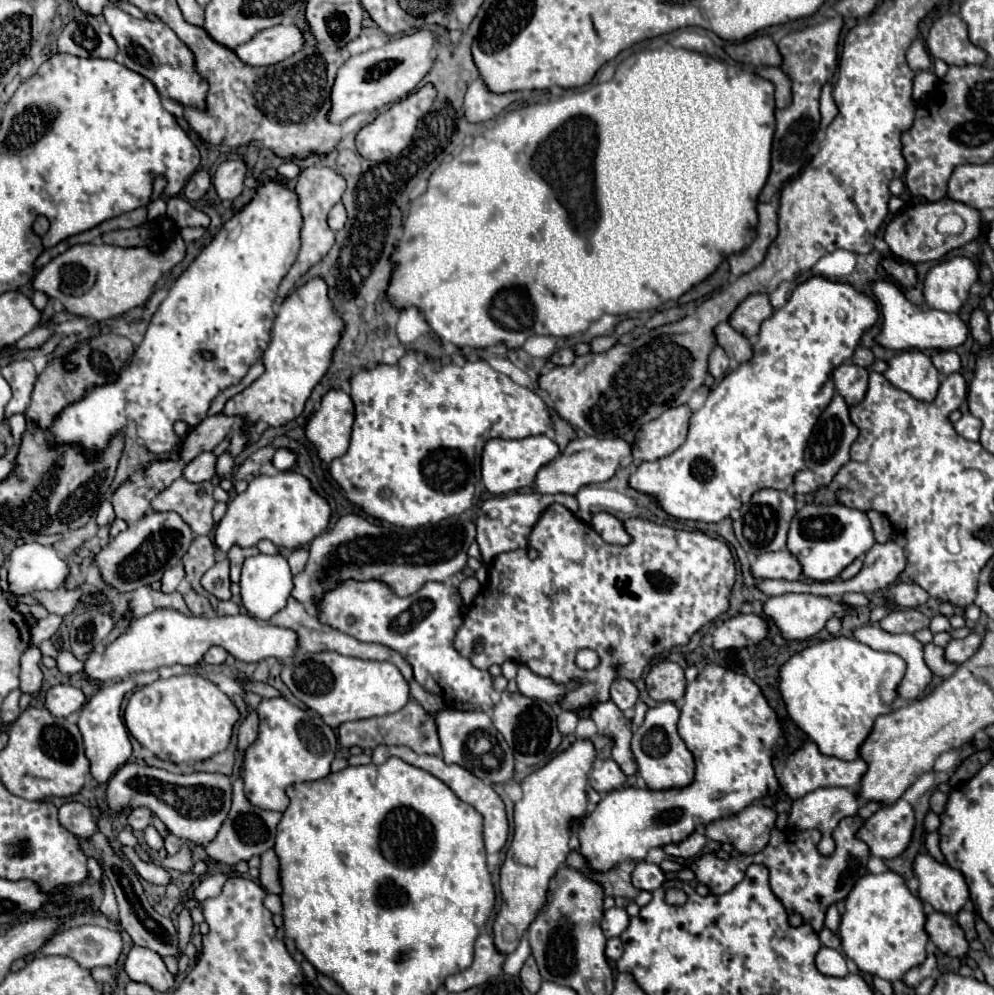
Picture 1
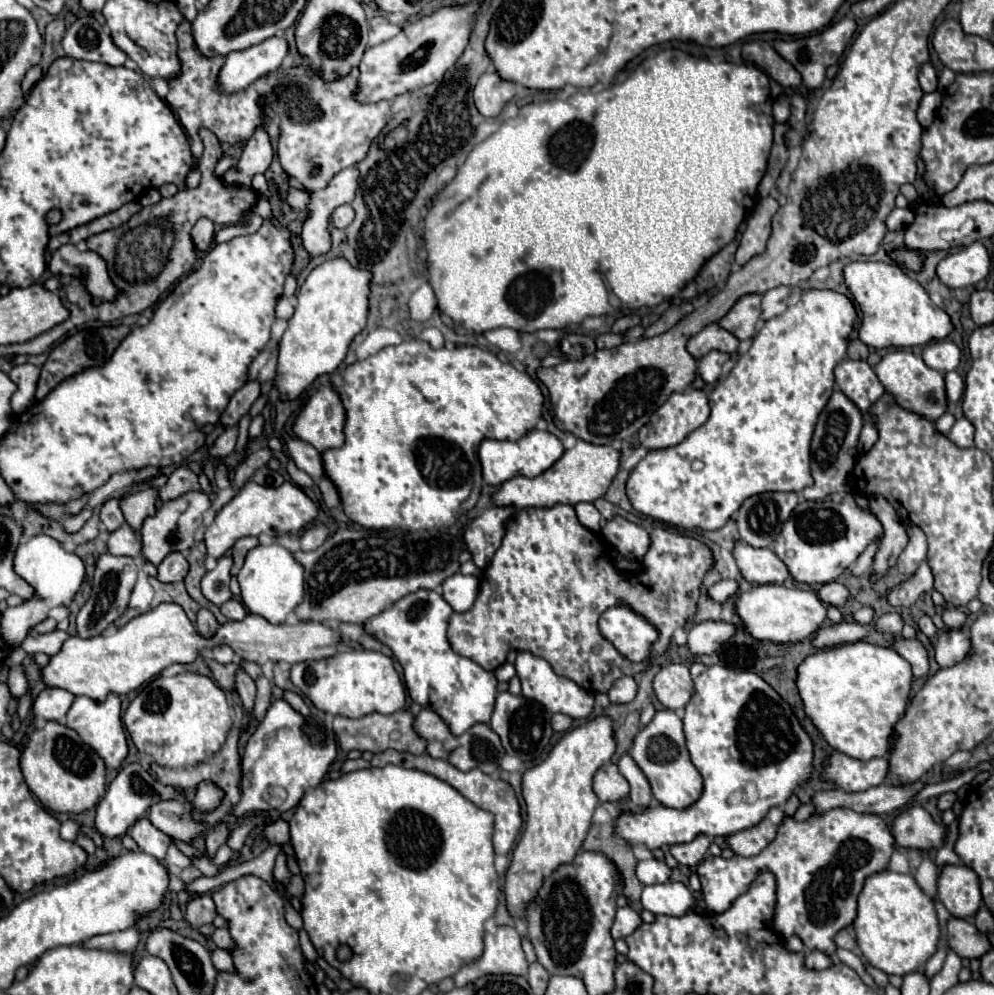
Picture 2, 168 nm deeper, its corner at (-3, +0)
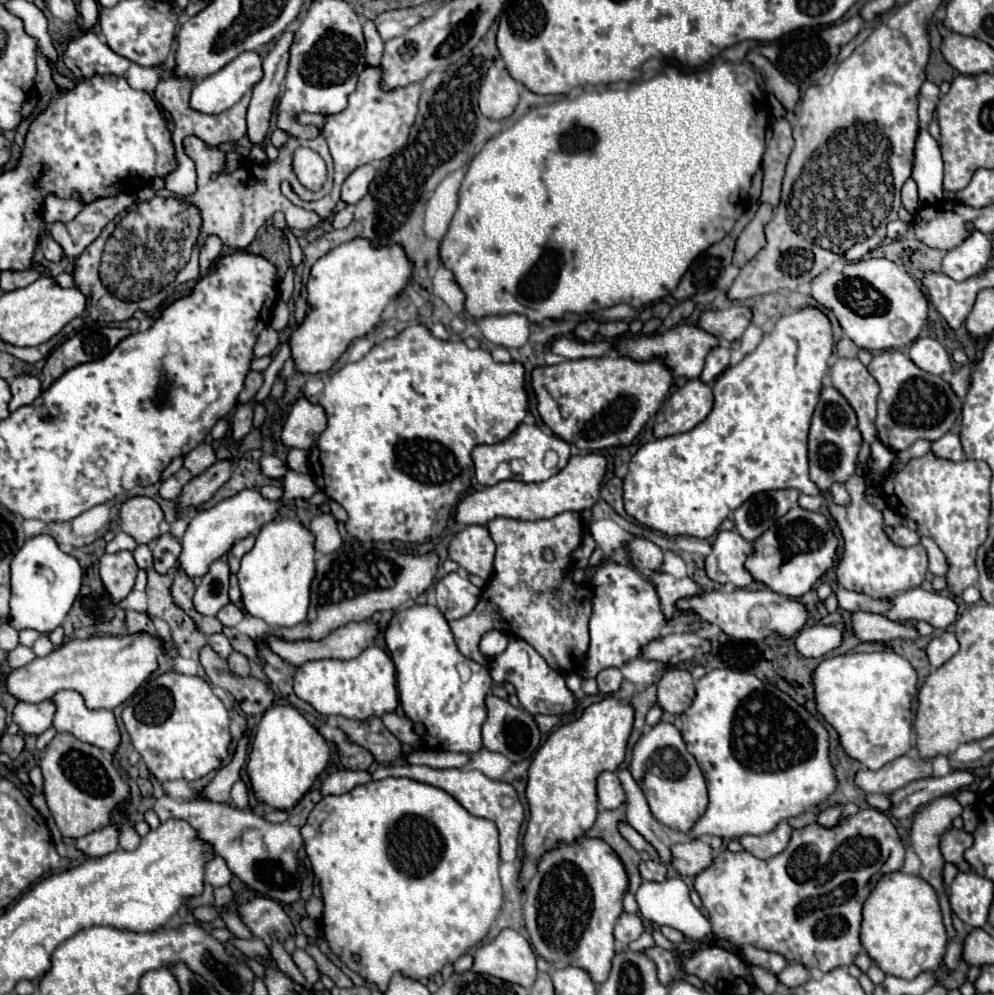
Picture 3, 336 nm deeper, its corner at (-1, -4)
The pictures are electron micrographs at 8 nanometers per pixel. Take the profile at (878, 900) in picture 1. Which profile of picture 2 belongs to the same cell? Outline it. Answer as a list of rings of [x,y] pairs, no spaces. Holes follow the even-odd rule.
[[[882,870],[866,878],[858,896],[858,914],[852,926],[856,932],[856,944],[866,962],[888,976],[906,976],[922,970],[928,958],[936,952],[940,938],[934,902],[918,888],[912,874],[898,874],[890,870]]]

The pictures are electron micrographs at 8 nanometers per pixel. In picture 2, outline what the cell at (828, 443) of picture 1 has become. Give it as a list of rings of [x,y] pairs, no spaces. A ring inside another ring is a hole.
[[[836,390],[832,394],[832,398],[828,400],[826,408],[820,412],[814,436],[812,436],[812,478],[814,484],[804,488],[802,494],[806,500],[822,500],[834,492],[846,492],[846,478],[850,474],[850,470],[854,468],[854,460],[856,460],[856,446],[858,446],[858,438],[864,426],[864,416],[858,410],[858,406],[846,398],[840,390]]]

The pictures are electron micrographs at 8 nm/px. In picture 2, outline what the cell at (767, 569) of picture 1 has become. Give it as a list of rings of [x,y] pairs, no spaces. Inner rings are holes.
[[[738,542],[734,548],[736,564],[742,576],[754,584],[784,584],[790,578],[790,572],[770,548],[752,548],[744,542]]]

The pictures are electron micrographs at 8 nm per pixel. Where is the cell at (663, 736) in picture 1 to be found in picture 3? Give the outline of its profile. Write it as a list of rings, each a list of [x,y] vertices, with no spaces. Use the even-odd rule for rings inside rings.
[[[660,722],[652,726],[648,734],[644,734],[636,746],[630,766],[632,776],[636,776],[648,804],[652,810],[652,816],[682,834],[688,834],[696,820],[706,812],[708,806],[708,792],[706,782],[702,776],[702,770],[696,762],[696,758],[686,750],[686,744],[682,740],[682,734],[678,728],[670,722]]]

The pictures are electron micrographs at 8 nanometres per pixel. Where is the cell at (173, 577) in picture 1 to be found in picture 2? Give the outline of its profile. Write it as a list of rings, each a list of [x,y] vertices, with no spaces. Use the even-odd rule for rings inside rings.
[[[170,554],[164,558],[164,562],[158,566],[158,580],[160,582],[182,582],[188,572],[188,562],[182,554]]]

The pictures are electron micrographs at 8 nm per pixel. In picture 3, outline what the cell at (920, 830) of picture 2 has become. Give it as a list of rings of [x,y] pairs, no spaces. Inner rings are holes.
[[[950,830],[942,836],[942,856],[948,864],[954,864],[960,872],[970,870],[970,864],[964,860],[964,852],[972,846],[972,834],[964,830]]]

